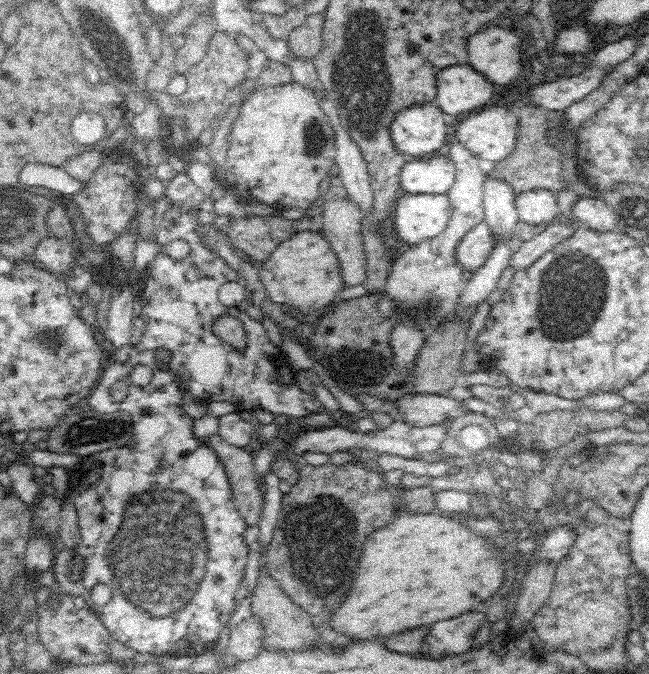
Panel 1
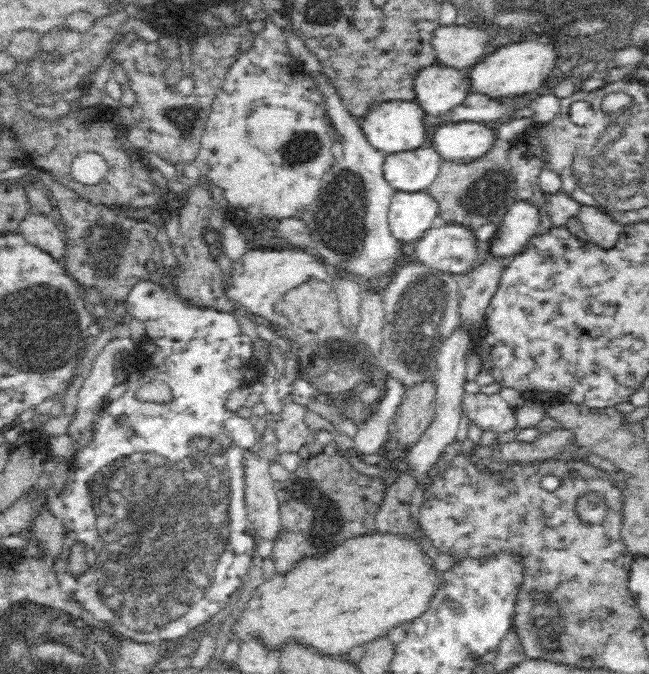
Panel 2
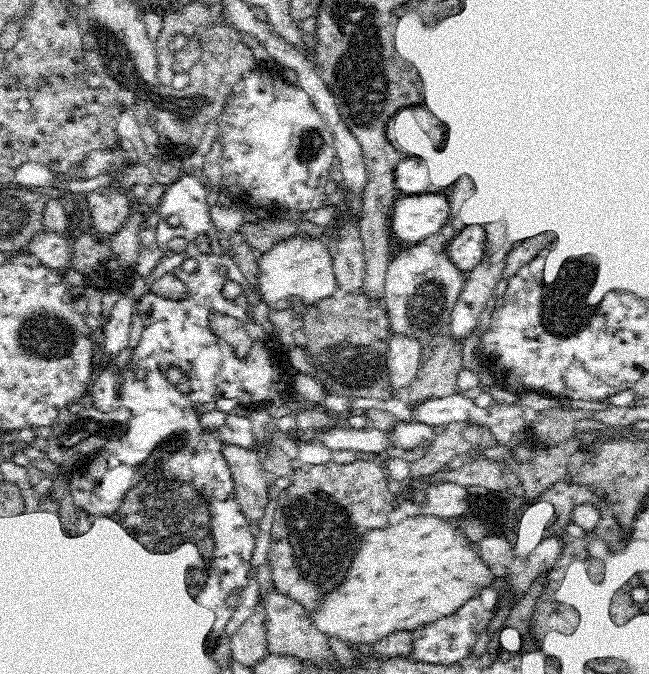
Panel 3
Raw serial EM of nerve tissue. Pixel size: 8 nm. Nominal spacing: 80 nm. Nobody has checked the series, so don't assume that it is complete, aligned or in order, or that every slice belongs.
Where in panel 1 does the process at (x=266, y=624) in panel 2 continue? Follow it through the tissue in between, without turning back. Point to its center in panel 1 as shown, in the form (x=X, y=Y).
(x=424, y=568)

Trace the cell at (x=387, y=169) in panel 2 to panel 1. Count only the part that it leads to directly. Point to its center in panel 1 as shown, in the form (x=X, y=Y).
(x=433, y=176)

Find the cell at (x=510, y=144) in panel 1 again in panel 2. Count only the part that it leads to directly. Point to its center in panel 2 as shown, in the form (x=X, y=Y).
(x=457, y=142)

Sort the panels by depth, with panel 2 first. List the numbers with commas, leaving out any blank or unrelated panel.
2, 3, 1

